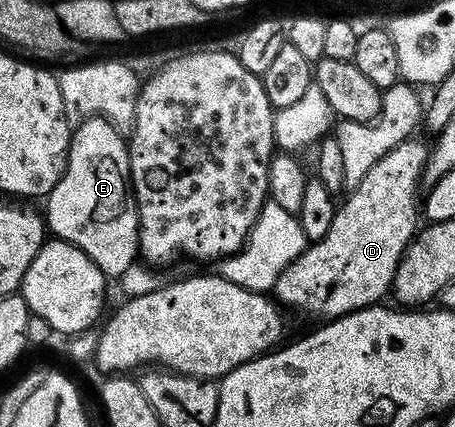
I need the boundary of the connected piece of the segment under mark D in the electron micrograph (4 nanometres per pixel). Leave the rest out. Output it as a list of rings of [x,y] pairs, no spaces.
[[[415,139],[401,141],[382,156],[369,174],[350,189],[351,197],[336,207],[329,234],[308,243],[303,253],[279,275],[273,296],[280,305],[288,304],[299,312],[323,316],[328,321],[378,305],[382,301],[379,299],[391,292],[403,251],[417,231],[415,191],[421,188],[429,148]]]

